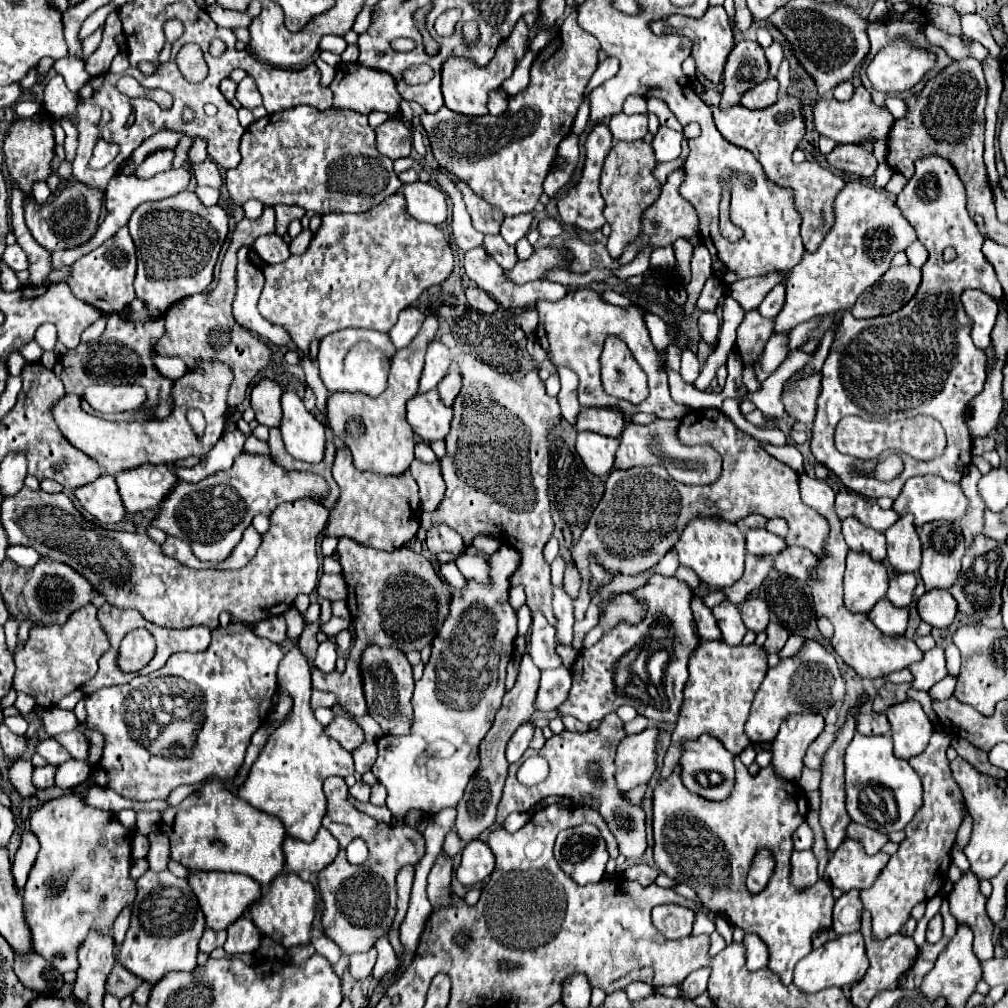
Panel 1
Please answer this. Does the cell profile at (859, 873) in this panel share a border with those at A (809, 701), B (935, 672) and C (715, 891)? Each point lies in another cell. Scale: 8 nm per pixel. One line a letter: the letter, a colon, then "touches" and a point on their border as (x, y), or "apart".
A: apart
B: apart
C: touches (827, 882)

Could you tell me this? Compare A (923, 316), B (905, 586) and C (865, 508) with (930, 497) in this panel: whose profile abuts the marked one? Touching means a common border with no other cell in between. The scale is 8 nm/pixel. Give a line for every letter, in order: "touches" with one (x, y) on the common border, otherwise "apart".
A: touches (923, 475)
B: apart
C: touches (895, 512)

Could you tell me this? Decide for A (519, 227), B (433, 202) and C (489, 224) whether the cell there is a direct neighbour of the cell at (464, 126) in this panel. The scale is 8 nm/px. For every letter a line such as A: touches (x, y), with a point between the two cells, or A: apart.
A: touches (520, 213)
B: apart
C: touches (472, 189)

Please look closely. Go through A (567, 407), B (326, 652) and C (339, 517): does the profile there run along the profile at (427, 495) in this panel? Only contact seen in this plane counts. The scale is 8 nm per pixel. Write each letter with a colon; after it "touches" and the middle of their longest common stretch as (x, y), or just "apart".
A: apart
B: apart
C: touches (417, 490)

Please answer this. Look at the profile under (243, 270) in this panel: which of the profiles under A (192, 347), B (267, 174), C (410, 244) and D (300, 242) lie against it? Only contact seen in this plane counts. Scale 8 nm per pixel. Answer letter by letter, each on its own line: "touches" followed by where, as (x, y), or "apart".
A: touches (234, 296)
B: apart
C: touches (264, 316)
D: apart

